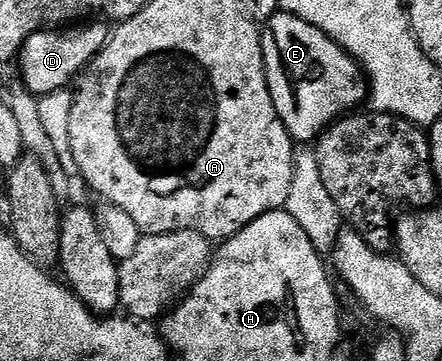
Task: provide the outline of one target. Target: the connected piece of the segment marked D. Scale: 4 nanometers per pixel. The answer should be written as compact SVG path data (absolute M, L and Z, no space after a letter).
M84 22L79 26L64 26L59 30L35 32L24 43L18 57L23 85L39 98L49 96L69 87L68 83L75 81L80 73L88 67L90 61L106 46L110 28L104 22Z

